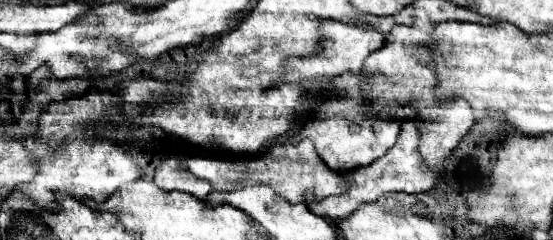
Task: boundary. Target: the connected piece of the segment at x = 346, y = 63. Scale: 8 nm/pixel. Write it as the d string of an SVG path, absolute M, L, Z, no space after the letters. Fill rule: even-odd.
M322 20L320 22L320 52L312 54L312 56L304 56L304 58L288 58L286 64L286 74L284 74L284 82L300 82L306 78L334 78L340 76L336 72L360 72L364 60L368 58L368 54L372 54L375 50L383 47L385 44L385 36L375 31L362 28L362 26L350 26L338 20ZM330 34L336 38L334 42L330 40ZM340 38L346 38L340 42Z

